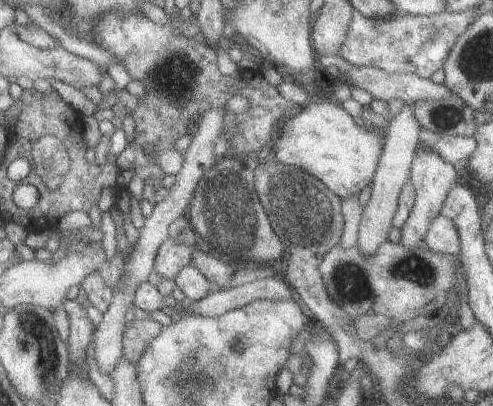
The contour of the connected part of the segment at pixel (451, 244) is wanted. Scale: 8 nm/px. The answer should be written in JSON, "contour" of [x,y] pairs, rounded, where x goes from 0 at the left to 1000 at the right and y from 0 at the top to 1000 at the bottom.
{"contour":[[[892,530],[876,549],[864,591],[868,611],[886,623],[929,628],[929,618],[933,618],[935,594],[929,559],[917,539],[901,530]]]}

